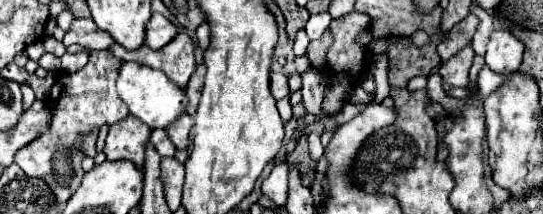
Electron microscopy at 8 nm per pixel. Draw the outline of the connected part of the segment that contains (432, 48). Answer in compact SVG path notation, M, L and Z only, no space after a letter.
M432 37L430 45L426 47L414 47L408 39L400 39L388 49L390 57L390 85L392 87L406 87L408 81L416 75L428 77L442 59L436 53L436 45L440 39Z

